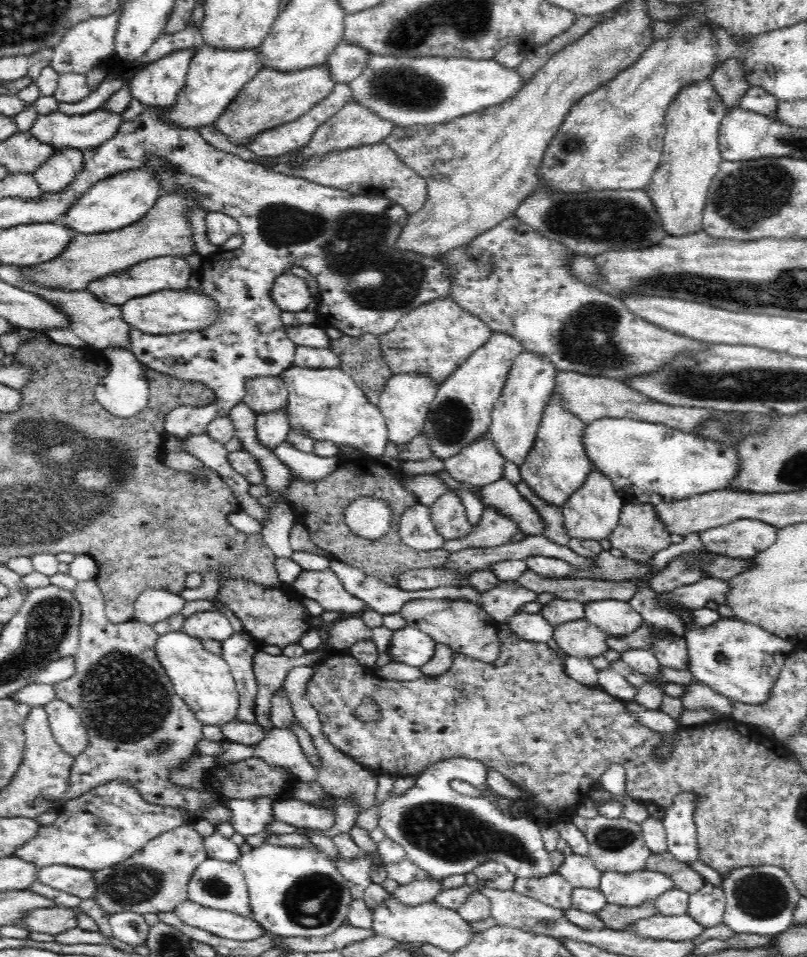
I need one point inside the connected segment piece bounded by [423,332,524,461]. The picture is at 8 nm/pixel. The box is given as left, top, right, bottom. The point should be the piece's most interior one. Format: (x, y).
(462, 411)

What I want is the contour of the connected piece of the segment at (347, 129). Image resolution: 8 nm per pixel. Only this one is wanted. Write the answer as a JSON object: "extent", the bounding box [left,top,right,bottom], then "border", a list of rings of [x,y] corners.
{"extent":[288,99,395,167],"border":[[[350,99],[333,117],[329,118],[325,124],[322,124],[313,134],[310,142],[301,148],[300,158],[294,162],[288,162],[290,167],[303,163],[306,159],[314,155],[323,155],[329,152],[346,150],[349,148],[371,145],[384,142],[387,136],[395,128],[395,123],[380,117],[376,111],[370,107],[364,107],[362,103]]]}

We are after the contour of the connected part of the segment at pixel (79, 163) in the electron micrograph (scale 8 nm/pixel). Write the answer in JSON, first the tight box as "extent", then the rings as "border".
{"extent":[35,147,84,192],"border":[[[65,147],[58,149],[54,156],[35,172],[36,182],[44,192],[62,192],[84,168],[83,151]]]}

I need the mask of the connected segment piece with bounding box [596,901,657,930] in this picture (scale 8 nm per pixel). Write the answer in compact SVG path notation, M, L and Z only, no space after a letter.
M643 902L640 906L618 906L608 904L600 912L596 912L598 919L607 922L612 930L626 930L634 922L642 918L650 918L656 915L655 902Z

